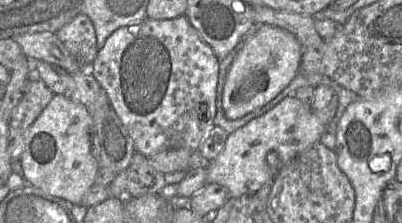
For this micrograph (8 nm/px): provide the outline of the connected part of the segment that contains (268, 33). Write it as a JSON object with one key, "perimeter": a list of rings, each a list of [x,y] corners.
{"perimeter":[[[260,24],[252,36],[243,36],[245,45],[229,67],[222,105],[225,116],[235,120],[253,112],[275,98],[300,70],[303,47],[290,31],[271,24]]]}

